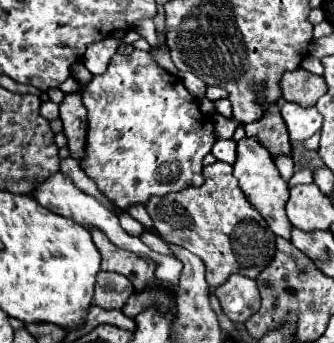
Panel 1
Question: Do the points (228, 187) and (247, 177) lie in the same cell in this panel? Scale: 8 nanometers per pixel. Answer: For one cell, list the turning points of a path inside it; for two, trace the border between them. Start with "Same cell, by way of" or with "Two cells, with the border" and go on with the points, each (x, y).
Two cells, with the border (233, 166), (234, 177), (238, 180), (240, 189), (244, 192), (248, 203), (254, 209), (257, 209), (257, 212), (260, 212), (265, 224), (277, 237)

